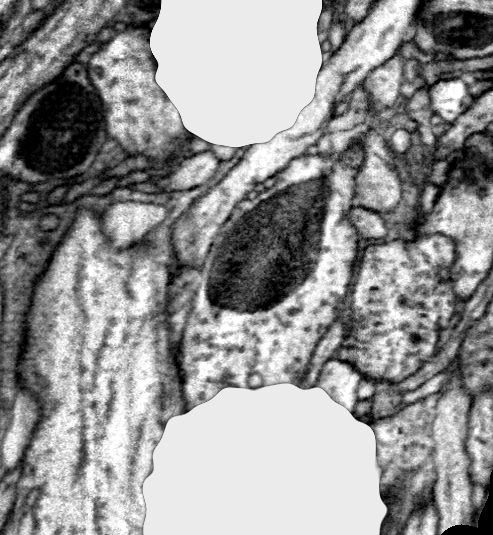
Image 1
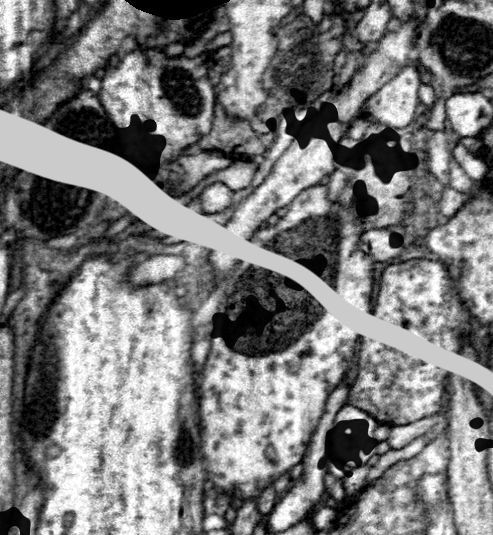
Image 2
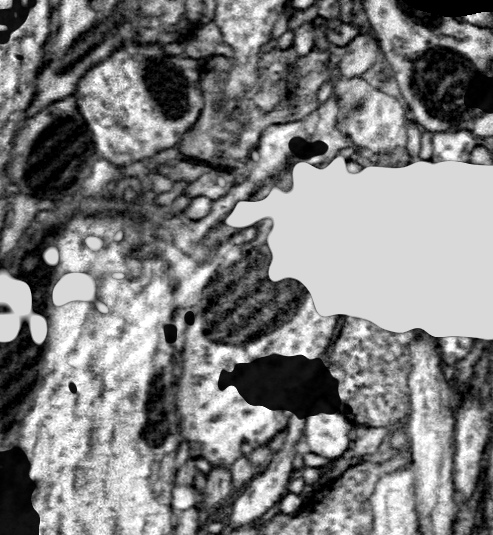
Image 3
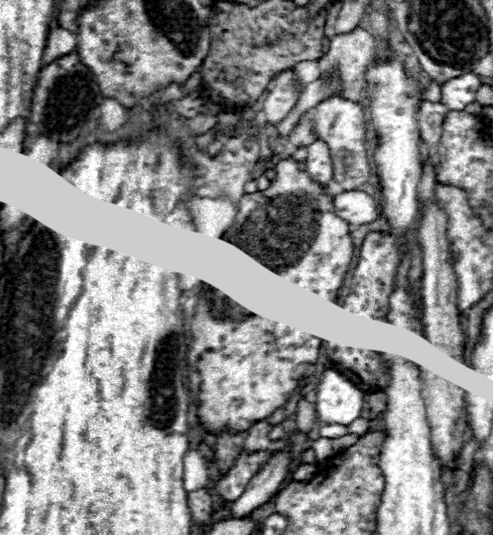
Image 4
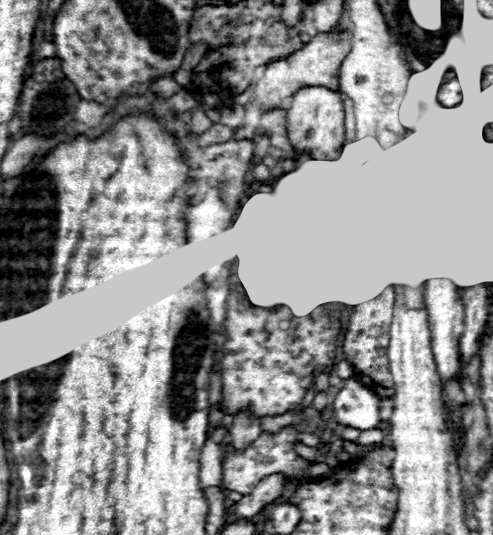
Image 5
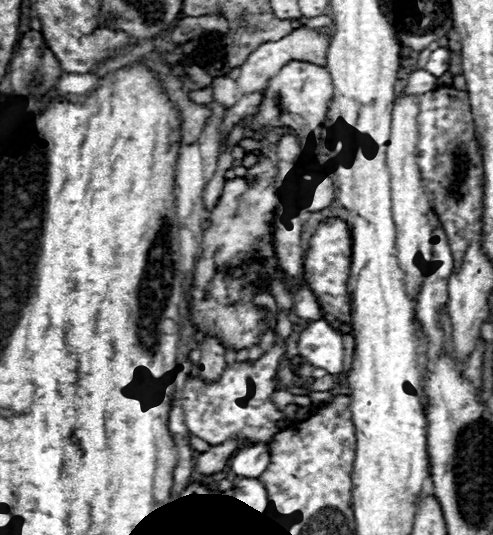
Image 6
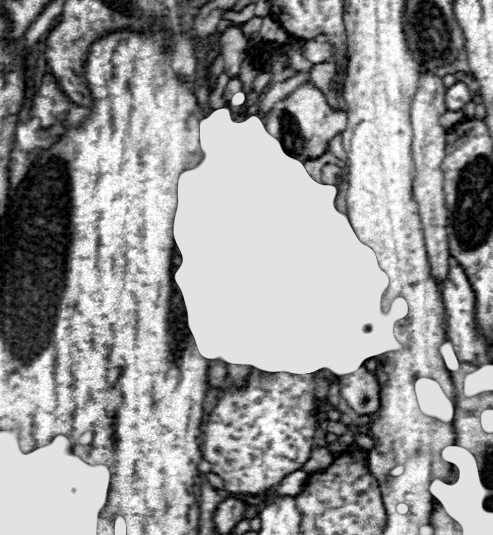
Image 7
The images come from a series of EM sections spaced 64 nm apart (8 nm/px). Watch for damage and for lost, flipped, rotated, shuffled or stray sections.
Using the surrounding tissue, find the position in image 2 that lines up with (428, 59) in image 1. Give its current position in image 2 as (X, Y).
(443, 73)

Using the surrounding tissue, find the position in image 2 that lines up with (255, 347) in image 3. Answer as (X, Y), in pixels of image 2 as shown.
(279, 354)

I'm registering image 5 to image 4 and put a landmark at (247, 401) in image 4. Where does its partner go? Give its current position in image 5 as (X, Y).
(265, 401)

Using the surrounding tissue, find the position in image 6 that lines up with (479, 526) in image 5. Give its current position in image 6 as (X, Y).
(437, 461)

